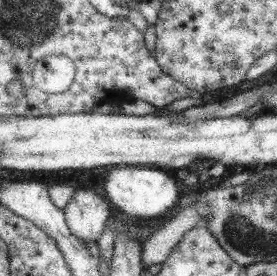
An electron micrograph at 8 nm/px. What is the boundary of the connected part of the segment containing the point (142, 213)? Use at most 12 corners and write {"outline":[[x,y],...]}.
{"outline":[[160,168],[105,169],[106,196],[127,224],[155,221],[177,204]]}

